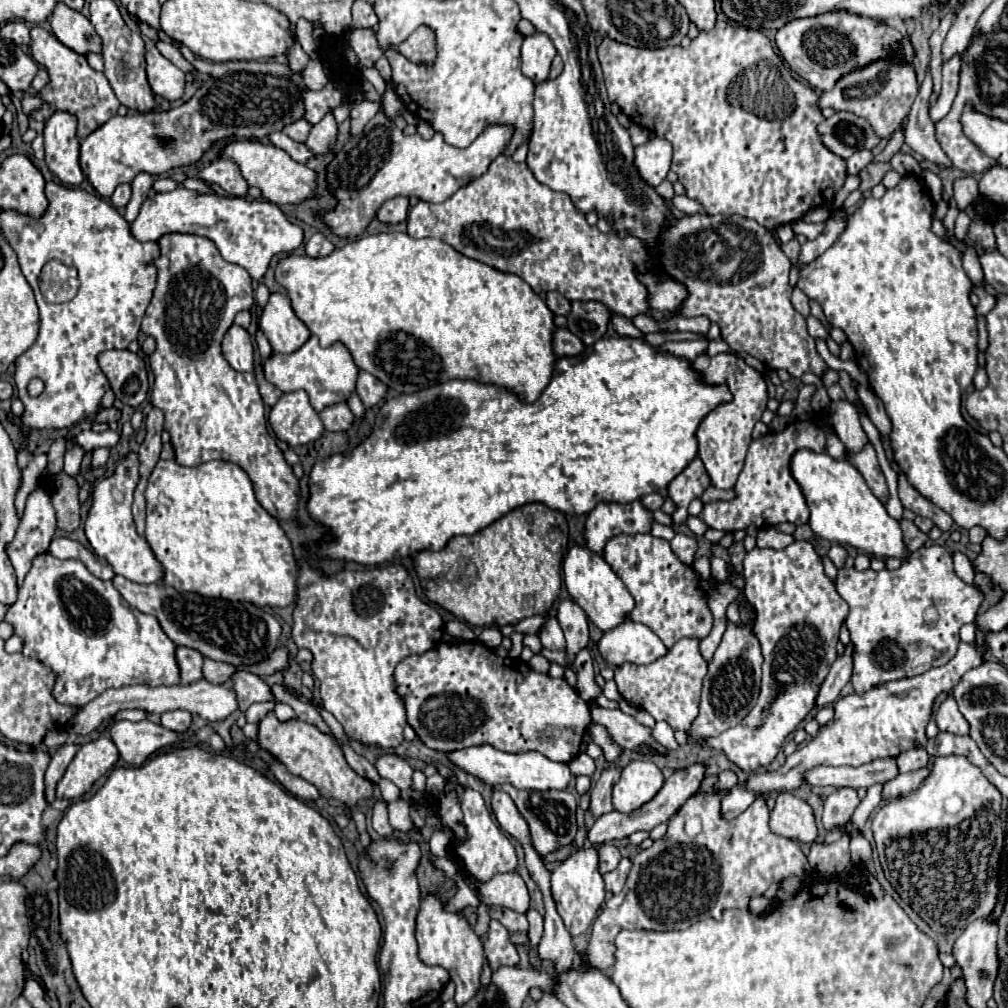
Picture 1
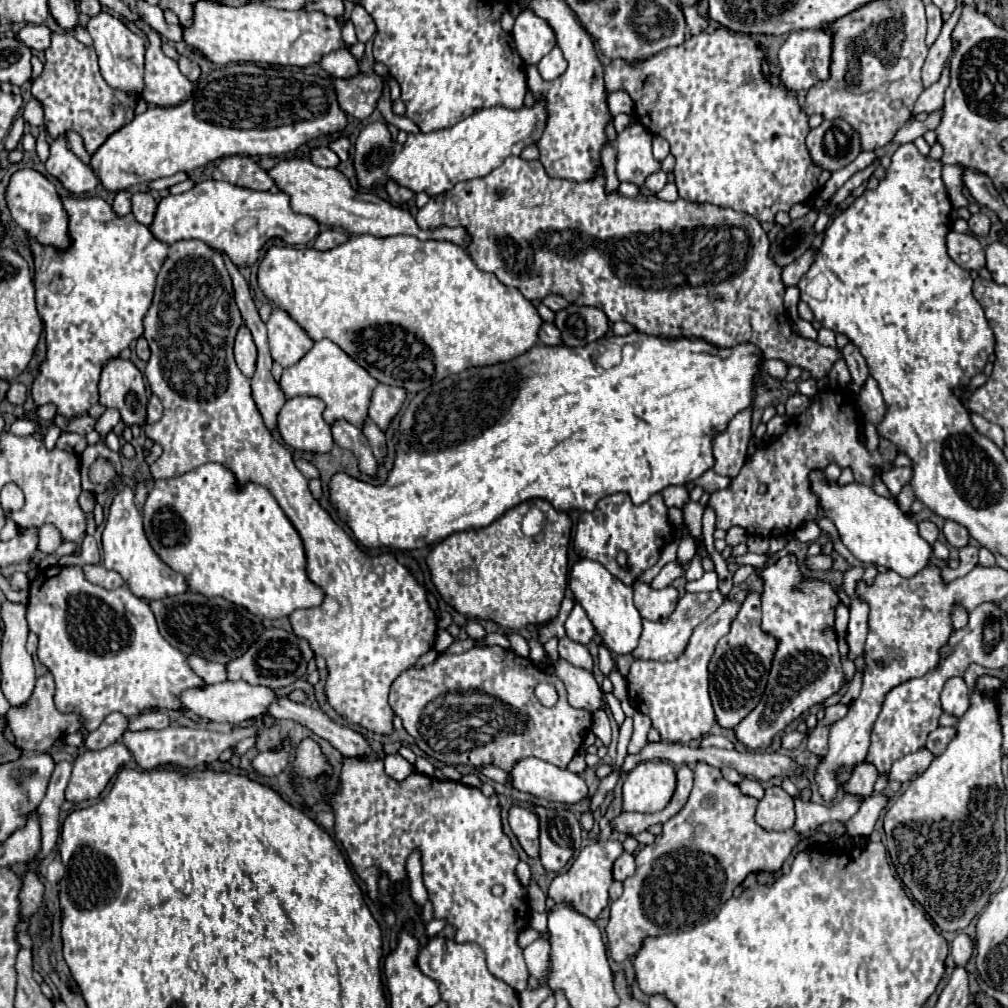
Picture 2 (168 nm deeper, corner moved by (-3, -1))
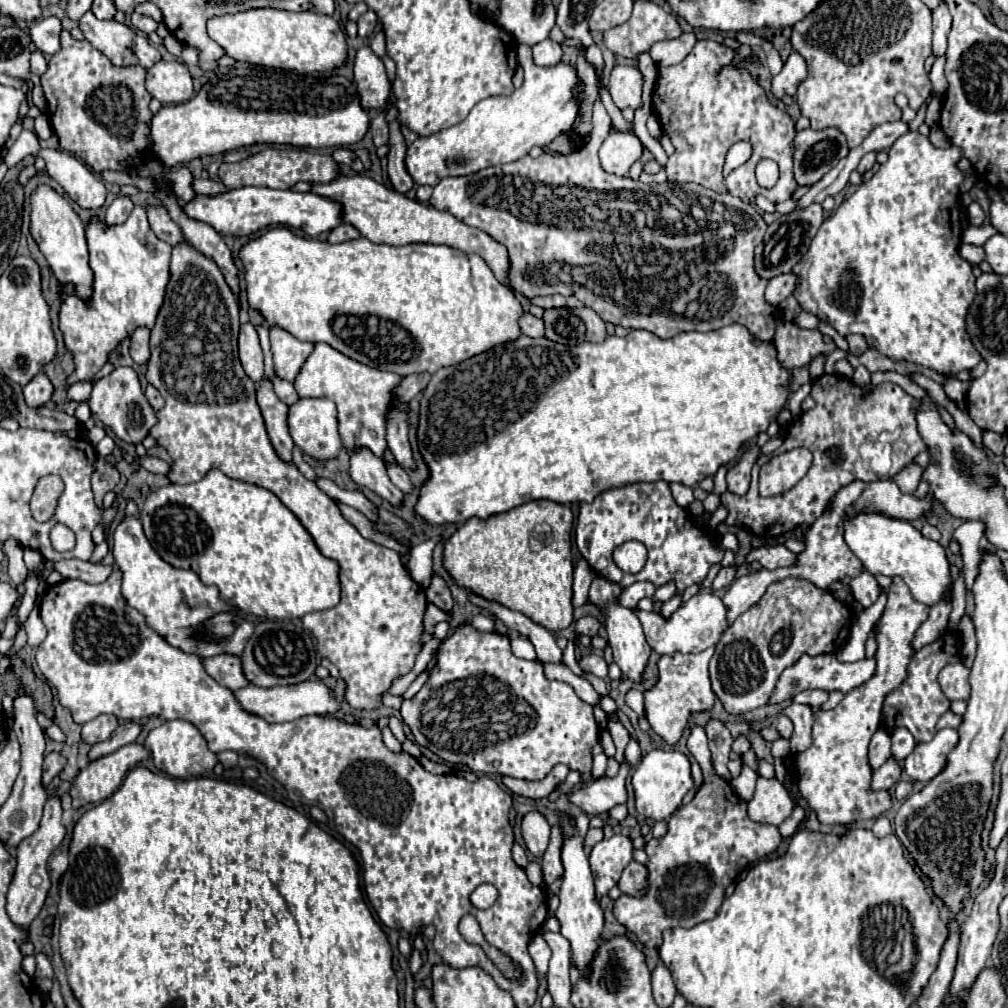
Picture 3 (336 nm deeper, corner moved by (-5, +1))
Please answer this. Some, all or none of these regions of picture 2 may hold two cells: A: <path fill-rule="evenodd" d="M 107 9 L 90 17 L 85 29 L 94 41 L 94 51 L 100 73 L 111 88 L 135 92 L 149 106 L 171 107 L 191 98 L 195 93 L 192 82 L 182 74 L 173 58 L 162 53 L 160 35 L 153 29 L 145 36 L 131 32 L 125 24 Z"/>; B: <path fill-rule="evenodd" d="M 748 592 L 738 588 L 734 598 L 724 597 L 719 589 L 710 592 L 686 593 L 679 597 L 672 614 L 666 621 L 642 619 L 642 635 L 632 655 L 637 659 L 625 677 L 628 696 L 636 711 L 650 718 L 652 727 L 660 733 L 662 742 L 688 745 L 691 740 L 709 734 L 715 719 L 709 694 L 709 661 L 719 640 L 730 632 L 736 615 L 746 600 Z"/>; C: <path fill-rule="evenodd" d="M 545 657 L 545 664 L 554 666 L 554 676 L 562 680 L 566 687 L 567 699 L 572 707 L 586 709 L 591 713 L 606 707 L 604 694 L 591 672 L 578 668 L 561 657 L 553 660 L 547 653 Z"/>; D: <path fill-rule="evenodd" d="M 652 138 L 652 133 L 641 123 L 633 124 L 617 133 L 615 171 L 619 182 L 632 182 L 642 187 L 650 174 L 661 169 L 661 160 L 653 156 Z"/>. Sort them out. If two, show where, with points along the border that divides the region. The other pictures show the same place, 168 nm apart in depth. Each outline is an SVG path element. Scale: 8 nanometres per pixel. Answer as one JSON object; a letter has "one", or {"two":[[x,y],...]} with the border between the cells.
{"A":{"two":[[144,36],[144,70],[141,97]]},"B":{"two":[[725,597],[721,604],[693,630],[683,651],[673,660],[637,659]]},"C":"one","D":"one"}

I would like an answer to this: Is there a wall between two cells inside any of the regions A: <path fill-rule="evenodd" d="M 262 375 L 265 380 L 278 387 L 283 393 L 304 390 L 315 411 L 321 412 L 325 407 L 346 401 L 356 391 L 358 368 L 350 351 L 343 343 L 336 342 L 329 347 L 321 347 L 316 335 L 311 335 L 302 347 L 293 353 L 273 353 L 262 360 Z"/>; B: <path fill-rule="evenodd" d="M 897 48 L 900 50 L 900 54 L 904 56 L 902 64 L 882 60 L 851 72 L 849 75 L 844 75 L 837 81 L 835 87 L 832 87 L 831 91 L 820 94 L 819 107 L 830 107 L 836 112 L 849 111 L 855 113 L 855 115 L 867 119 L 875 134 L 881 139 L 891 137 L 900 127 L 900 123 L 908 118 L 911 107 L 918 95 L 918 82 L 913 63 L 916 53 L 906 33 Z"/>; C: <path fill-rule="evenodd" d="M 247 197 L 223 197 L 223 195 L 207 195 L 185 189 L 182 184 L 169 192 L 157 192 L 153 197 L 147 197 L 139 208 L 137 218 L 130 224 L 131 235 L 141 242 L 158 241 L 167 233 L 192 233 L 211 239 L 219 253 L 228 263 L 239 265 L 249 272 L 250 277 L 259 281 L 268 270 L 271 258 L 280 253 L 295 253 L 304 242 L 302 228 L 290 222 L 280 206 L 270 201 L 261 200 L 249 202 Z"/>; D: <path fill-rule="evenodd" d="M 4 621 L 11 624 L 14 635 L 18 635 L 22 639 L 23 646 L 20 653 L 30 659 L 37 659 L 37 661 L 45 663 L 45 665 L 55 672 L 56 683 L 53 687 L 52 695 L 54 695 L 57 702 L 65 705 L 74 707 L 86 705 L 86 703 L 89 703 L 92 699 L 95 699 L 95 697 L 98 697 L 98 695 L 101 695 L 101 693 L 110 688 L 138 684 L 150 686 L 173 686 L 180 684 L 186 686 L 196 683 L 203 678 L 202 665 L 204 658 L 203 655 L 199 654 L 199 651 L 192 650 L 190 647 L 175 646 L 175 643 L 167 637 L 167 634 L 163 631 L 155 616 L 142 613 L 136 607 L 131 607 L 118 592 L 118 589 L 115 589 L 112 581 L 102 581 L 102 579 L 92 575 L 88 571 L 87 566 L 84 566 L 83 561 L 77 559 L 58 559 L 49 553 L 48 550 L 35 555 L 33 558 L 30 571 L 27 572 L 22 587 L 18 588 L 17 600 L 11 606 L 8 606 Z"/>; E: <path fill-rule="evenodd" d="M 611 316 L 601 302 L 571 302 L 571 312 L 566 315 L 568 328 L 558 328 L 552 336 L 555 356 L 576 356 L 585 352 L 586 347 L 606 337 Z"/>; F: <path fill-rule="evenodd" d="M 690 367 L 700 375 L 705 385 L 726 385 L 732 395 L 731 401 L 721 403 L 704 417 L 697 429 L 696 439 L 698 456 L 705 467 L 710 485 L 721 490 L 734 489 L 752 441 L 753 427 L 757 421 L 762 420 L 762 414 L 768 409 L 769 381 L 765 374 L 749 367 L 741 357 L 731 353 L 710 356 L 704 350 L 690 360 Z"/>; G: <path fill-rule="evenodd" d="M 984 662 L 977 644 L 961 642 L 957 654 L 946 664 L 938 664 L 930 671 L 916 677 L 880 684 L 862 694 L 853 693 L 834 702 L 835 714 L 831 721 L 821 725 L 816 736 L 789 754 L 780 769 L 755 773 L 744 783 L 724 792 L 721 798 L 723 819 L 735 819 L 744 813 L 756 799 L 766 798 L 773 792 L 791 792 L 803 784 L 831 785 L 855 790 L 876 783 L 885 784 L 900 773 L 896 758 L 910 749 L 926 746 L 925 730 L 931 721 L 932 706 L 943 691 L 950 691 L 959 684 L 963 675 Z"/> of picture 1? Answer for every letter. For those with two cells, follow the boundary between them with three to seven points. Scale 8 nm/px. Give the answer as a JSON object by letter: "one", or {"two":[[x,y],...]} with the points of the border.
{"A":"one","B":"one","C":"one","D":{"two":[[176,646],[174,657],[179,671],[180,683]]},"E":{"two":[[567,329],[577,337],[586,346]]},"F":"one","G":{"two":[[895,758],[876,758],[858,766],[815,766],[803,774],[805,782]]}}

